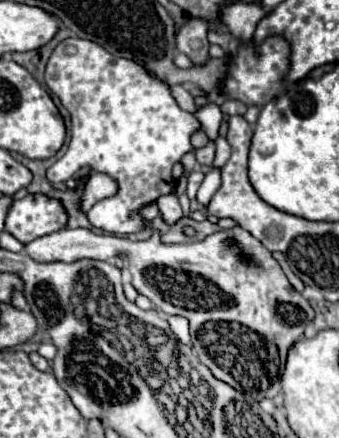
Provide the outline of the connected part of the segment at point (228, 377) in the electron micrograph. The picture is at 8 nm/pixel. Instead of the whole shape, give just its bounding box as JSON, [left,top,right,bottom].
[23,226,313,400]

